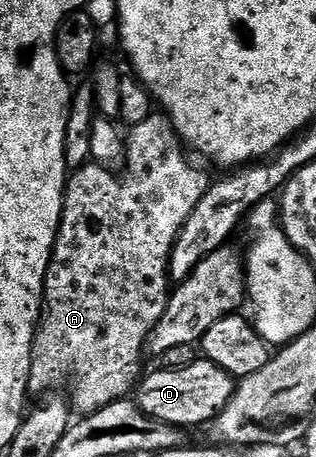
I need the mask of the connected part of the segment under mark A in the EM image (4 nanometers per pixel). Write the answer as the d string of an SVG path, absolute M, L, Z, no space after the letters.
M162 112L151 113L141 123L130 127L129 133L125 138L125 165L121 172L109 170L106 166L88 164L81 167L80 170L74 171L67 179L67 187L63 193L63 215L59 221L57 240L51 253L51 263L47 269L45 284L43 285L43 309L39 325L35 328L35 339L31 345L31 371L27 381L28 391L32 395L43 393L46 395L48 392L58 391L55 389L67 382L68 388L71 389L71 394L69 393L70 405L73 407L74 413L79 416L92 414L109 404L126 399L136 389L141 378L139 369L143 366L143 354L145 355L147 339L150 338L157 320L161 320L161 316L167 307L169 297L167 269L173 252L173 244L178 240L185 220L189 220L189 212L193 212L193 208L197 208L201 196L205 196L205 192L211 187L213 181L212 175L207 175L206 168L208 169L208 167L202 161L192 157L185 149L183 141L179 139L179 134L173 128L171 121L167 119L166 114Z

